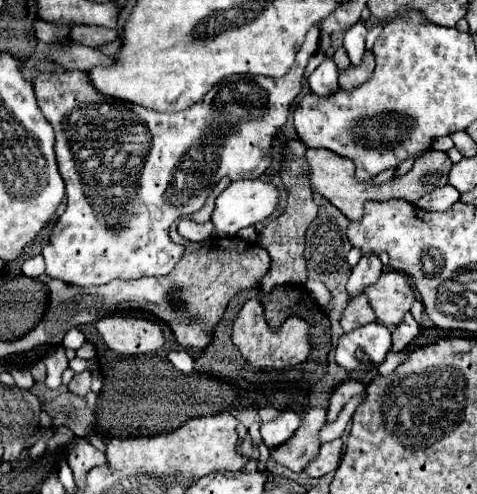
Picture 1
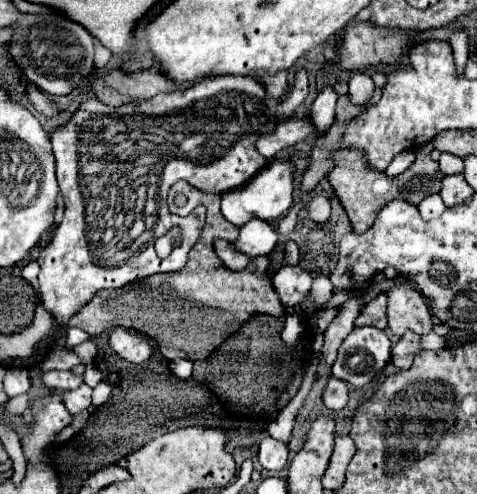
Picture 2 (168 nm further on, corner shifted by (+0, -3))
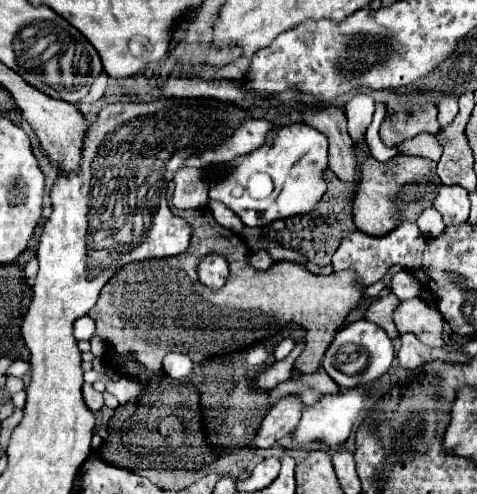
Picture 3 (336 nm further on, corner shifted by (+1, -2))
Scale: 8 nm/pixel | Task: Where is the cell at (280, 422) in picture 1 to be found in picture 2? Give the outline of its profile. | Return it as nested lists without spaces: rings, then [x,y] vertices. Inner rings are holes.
[[[270,436],[264,438],[260,442],[260,450],[258,450],[258,460],[262,464],[264,470],[268,472],[280,472],[286,468],[288,464],[288,446],[280,444],[278,440],[272,440]]]

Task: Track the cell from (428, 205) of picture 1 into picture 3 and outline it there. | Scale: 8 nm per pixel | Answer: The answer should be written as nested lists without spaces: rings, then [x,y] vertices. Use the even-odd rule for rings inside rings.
[[[427,207],[417,219],[417,227],[421,229],[421,233],[425,237],[437,237],[445,229],[445,223],[443,223],[443,219],[439,219],[439,215],[433,211],[433,207]]]

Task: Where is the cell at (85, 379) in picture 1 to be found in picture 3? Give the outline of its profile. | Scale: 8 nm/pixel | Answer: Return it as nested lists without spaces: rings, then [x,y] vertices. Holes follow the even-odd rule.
[[[89,383],[83,385],[83,401],[85,401],[85,405],[87,405],[93,413],[97,413],[97,411],[103,407],[103,395],[97,393]]]

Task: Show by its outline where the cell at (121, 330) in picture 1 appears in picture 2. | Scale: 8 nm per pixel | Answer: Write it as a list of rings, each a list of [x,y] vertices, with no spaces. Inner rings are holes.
[[[116,328],[110,334],[110,346],[114,352],[118,352],[124,360],[132,364],[142,364],[152,356],[152,344],[146,336],[140,336],[138,332]]]

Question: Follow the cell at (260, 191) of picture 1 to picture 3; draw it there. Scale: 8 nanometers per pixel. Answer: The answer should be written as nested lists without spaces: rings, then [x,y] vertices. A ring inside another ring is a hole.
[[[285,125],[277,127],[267,135],[267,141],[257,151],[233,159],[227,163],[225,175],[215,179],[209,189],[209,199],[227,205],[247,227],[265,227],[275,219],[285,219],[293,215],[311,213],[317,207],[317,201],[327,191],[321,171],[328,168],[328,139],[311,125]]]

